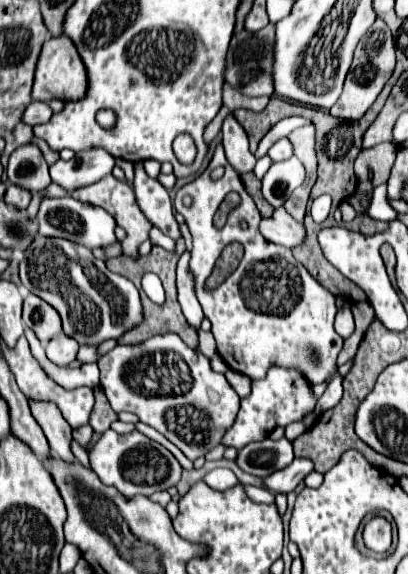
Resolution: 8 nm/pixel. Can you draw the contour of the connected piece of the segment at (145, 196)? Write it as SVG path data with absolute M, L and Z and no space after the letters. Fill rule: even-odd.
M135 163L133 189L135 189L135 197L137 197L141 211L155 225L149 231L151 243L163 245L167 251L173 253L175 251L175 239L181 239L181 231L179 231L179 223L173 217L173 203L171 203L167 189L157 179L147 177L143 163Z

